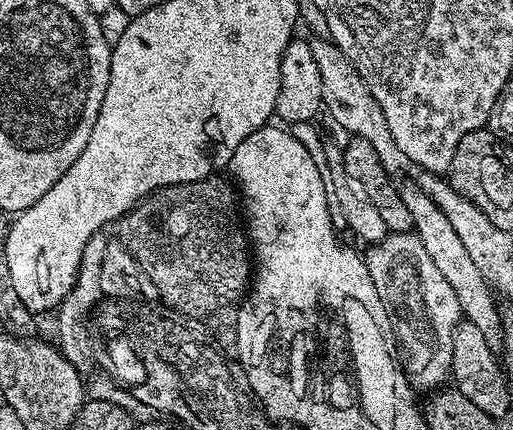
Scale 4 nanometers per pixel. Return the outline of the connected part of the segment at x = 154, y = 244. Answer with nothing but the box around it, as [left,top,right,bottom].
[118,174,250,350]

